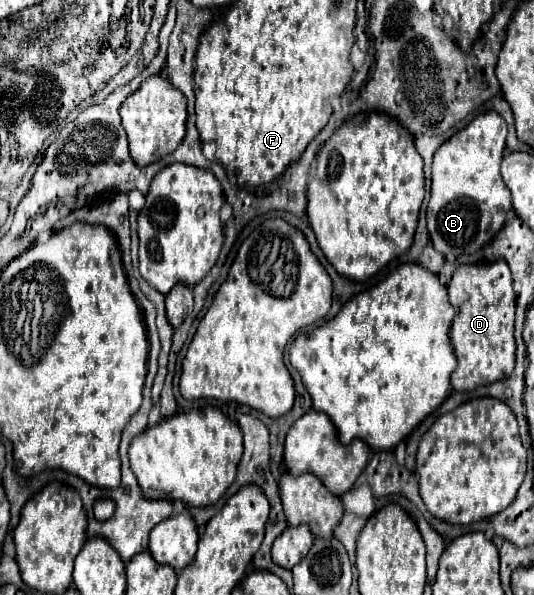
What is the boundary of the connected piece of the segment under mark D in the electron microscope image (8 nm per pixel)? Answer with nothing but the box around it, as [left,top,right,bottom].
[448,260,516,392]

